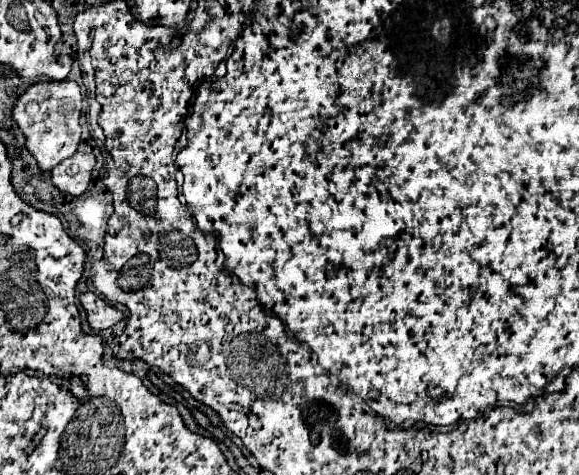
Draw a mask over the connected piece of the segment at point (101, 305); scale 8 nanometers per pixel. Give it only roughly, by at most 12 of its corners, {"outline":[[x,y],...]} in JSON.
{"outline":[[81,295],[93,329],[109,329],[123,321],[115,305],[95,295]]}

